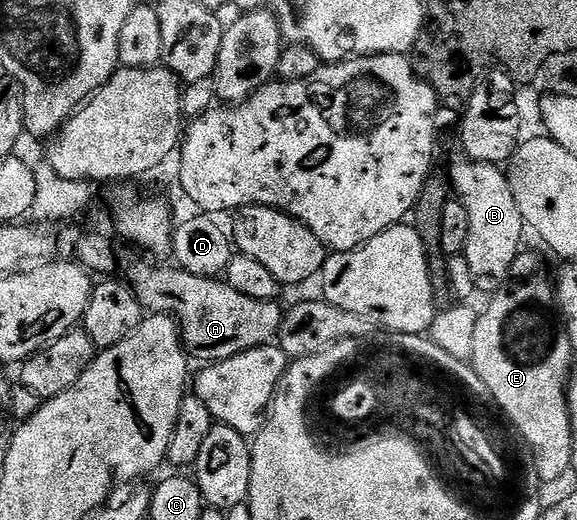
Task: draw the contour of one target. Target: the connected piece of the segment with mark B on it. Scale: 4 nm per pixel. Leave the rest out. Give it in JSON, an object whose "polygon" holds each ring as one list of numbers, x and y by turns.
{"polygon":[[466,159,452,163,449,185,465,211,469,211,469,239,462,256,469,263,473,283,480,294,494,295,511,278,513,263,524,248,525,226,521,207,513,199,513,187,509,187,506,172,500,166]]}

